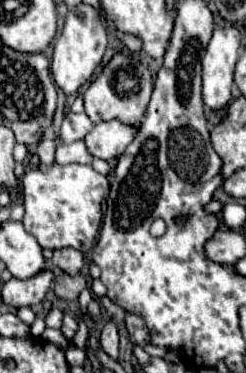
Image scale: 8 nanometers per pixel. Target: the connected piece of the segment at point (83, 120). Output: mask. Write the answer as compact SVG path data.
M67 112L65 118L63 118L59 136L65 144L69 144L69 142L75 142L75 140L83 140L91 130L93 130L93 122L87 118L85 112L81 112L81 114Z

